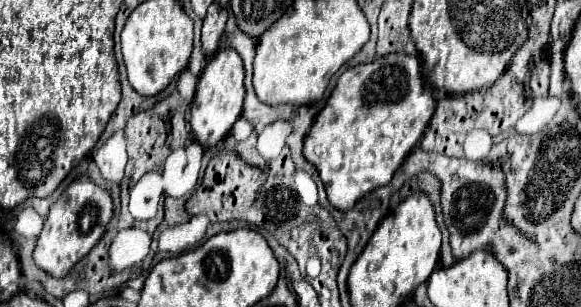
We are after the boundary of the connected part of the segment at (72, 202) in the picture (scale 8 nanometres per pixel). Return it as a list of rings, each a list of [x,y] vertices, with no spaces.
[[[87,175],[77,177],[51,205],[43,231],[33,251],[35,263],[53,277],[65,277],[103,237],[113,213],[113,201],[107,189],[93,183]]]

